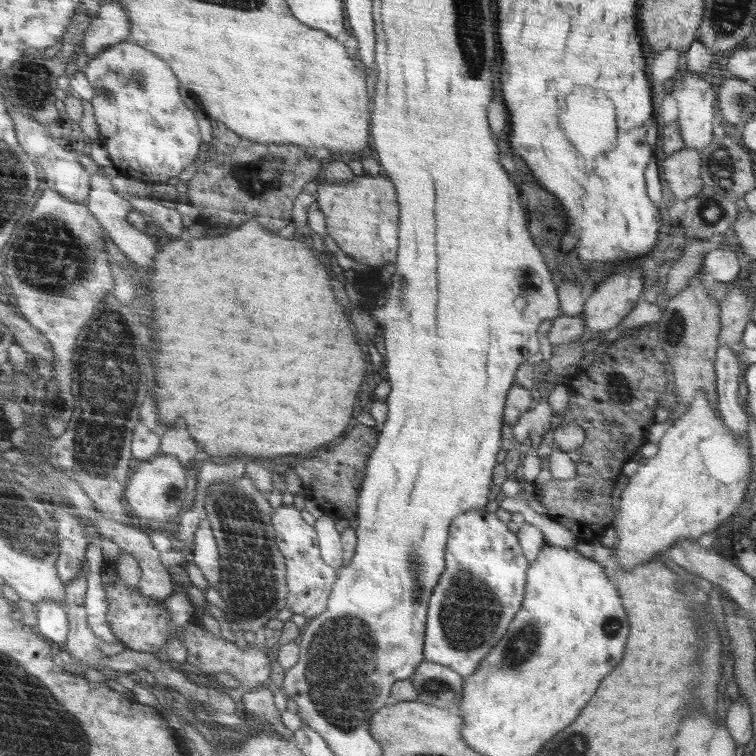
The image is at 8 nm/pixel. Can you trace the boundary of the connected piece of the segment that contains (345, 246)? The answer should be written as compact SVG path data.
M382 173L372 177L369 174L356 176L345 183L319 183L317 188L320 210L325 214L327 235L338 248L362 266L371 265L370 274L356 272L356 285L368 288L379 280L379 269L384 264L396 262L398 248L398 203L394 182L382 178Z

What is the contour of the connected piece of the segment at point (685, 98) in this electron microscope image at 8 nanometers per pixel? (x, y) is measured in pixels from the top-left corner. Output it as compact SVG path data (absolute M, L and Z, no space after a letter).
M689 70L680 79L676 80L672 88L671 95L678 101L680 136L684 146L703 148L711 146L712 140L712 120L714 120L714 104L716 104L716 92L708 82L704 82L705 74L693 74Z

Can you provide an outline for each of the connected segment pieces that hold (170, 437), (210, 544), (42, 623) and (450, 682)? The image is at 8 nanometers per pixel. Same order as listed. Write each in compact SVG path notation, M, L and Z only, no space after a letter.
M180 420L180 424L176 424L176 428L166 430L160 435L160 438L159 454L172 454L186 466L193 463L194 456L200 449L190 438L184 420Z
M208 520L200 522L193 538L194 551L192 558L194 564L200 568L206 581L215 587L220 583L220 555L215 541L211 524Z
M44 601L38 606L39 634L58 648L66 648L71 631L69 611L60 601Z
M424 661L411 676L417 700L436 708L455 708L463 699L463 677L443 664Z

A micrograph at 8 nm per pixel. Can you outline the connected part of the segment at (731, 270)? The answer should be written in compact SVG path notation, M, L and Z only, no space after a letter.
M724 244L706 254L701 270L703 274L708 274L720 282L729 283L736 279L742 268L739 260L739 250Z

